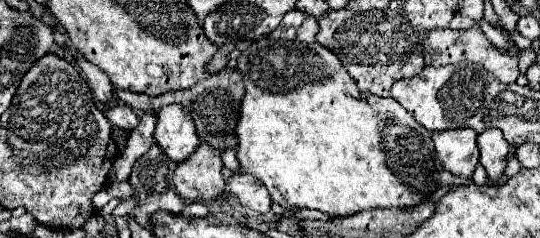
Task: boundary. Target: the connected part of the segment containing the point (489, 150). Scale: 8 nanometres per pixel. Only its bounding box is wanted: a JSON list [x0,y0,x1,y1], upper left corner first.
[477,128,511,184]

